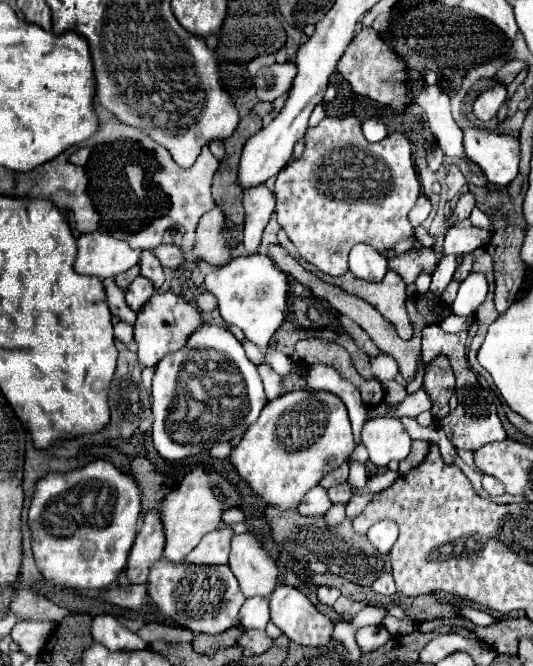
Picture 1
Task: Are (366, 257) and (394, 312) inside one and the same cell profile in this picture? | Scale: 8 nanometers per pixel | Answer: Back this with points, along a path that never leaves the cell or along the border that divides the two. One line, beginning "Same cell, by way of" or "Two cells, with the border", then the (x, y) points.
Two cells, with the border (349, 271), (352, 272), (357, 278), (360, 278), (361, 280), (378, 282), (384, 280), (384, 277), (387, 275), (387, 272), (390, 269)

